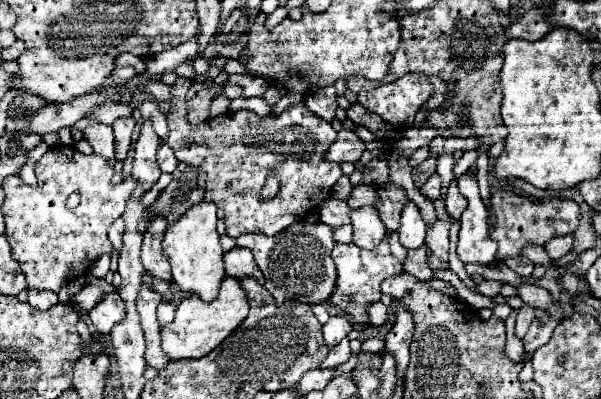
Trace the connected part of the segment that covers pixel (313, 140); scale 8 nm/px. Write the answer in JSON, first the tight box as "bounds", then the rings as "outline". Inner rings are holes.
{"bounds":[162,77,342,239],"outline":[[[178,77],[170,87],[170,113],[166,115],[168,135],[162,141],[166,141],[178,161],[206,167],[208,183],[204,201],[214,201],[226,211],[226,231],[230,237],[236,239],[246,233],[276,235],[286,229],[292,219],[298,222],[330,197],[334,183],[342,175],[340,165],[326,159],[326,151],[336,139],[336,131],[330,123],[318,119],[318,115],[310,113],[300,101],[272,117],[236,111],[210,117],[200,127],[190,127],[186,125],[186,93],[190,85],[190,79]],[[270,171],[276,171],[280,191],[272,199],[262,199],[260,191],[254,189],[263,188]]]}

